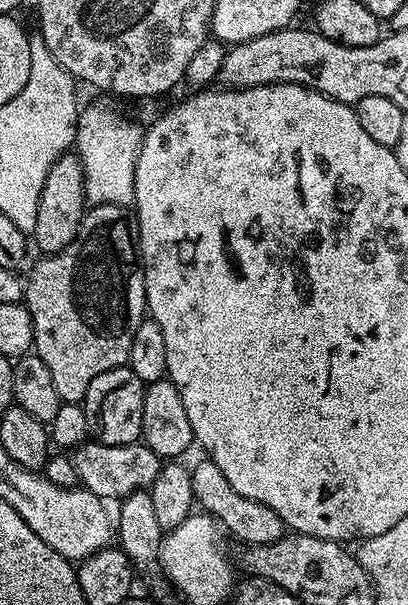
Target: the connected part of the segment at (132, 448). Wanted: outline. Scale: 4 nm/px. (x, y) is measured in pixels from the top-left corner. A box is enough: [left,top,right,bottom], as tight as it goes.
[71,441,162,501]

